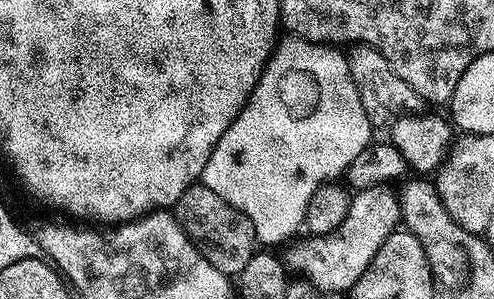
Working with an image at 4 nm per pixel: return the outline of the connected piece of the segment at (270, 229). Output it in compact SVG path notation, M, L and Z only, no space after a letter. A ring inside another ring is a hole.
M298 36L279 39L274 55L270 57L240 114L224 130L220 142L212 150L208 158L208 166L204 166L201 183L208 186L228 206L240 210L248 222L252 222L252 230L256 230L256 238L259 245L274 246L270 244L282 244L289 236L294 236L303 227L308 202L312 194L320 187L319 180L314 176L314 156L310 156L310 148L302 152L302 124L354 124L358 120L358 128L350 128L350 132L342 132L342 136L354 136L354 144L346 140L334 140L338 144L338 152L330 156L330 160L339 160L342 164L342 156L346 156L346 166L350 166L350 152L358 156L358 132L368 132L364 106L358 97L356 86L352 82L350 73L350 61L345 51L328 44L313 44L307 40L301 40ZM314 104L322 104L322 116L314 116Z

